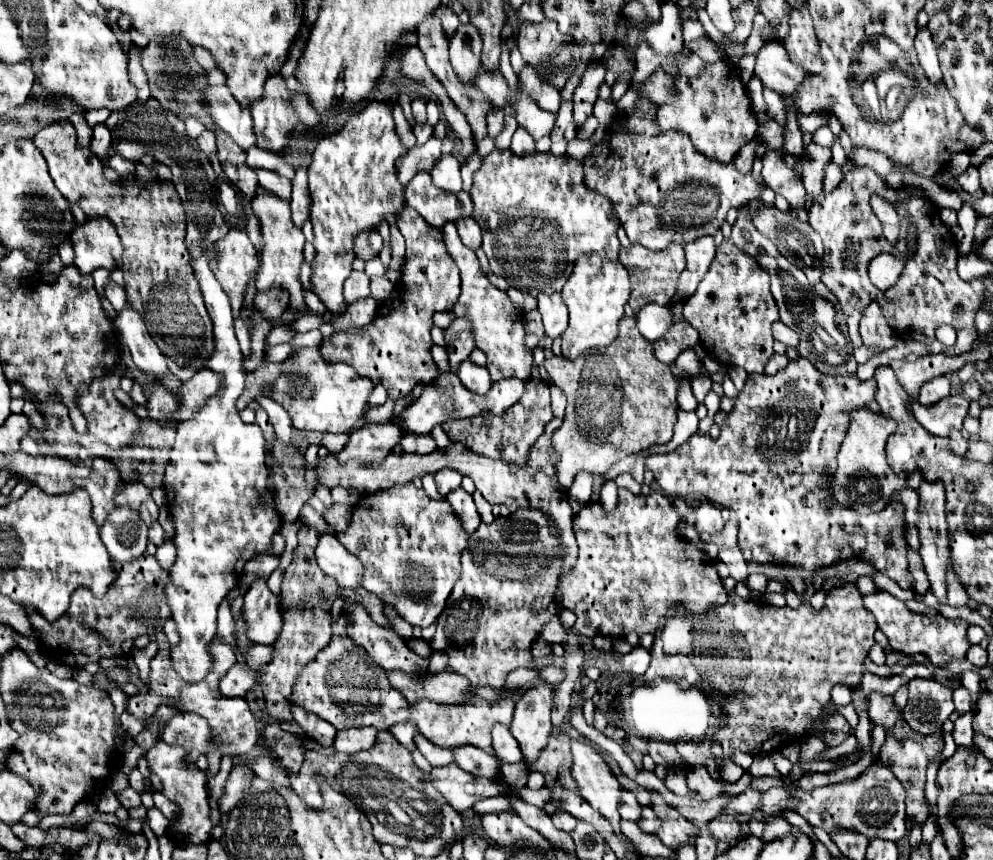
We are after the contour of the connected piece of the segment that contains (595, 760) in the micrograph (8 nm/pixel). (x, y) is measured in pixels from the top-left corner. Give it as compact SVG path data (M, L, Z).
M572 740L572 758L570 774L580 790L580 796L606 816L618 834L618 802L622 788L616 776L610 772L604 758L584 742Z

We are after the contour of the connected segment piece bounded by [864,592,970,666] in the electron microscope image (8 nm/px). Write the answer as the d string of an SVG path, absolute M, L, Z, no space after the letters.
M876 592L870 596L864 596L864 608L868 608L868 612L872 612L878 620L880 630L886 634L890 648L894 652L902 652L902 654L924 654L932 660L932 664L942 666L950 660L962 660L964 654L970 648L966 630L968 630L968 622L966 620L948 620L942 616L926 616L926 614L916 614L912 612L902 600L894 598L890 592Z

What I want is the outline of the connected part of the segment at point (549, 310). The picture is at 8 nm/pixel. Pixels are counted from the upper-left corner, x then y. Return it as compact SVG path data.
M560 292L556 294L540 294L538 296L538 310L542 314L546 336L558 338L568 328L568 308L562 302Z

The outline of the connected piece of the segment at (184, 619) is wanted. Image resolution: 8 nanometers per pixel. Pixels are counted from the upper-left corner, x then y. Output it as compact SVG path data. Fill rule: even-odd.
M194 246L190 254L214 326L214 350L206 368L224 376L224 388L220 388L220 392L216 392L216 396L212 396L190 420L178 422L176 442L164 472L168 512L174 518L178 534L178 542L174 536L176 562L168 570L170 580L164 588L180 634L180 642L170 648L170 658L178 676L188 682L204 680L212 668L208 646L216 636L220 600L236 586L236 576L241 576L244 564L256 558L256 548L268 548L268 554L274 556L272 536L278 534L282 526L264 466L262 430L256 424L244 424L234 406L244 390L246 374L242 372L242 352L234 336L230 300L208 266L210 248L212 246Z

